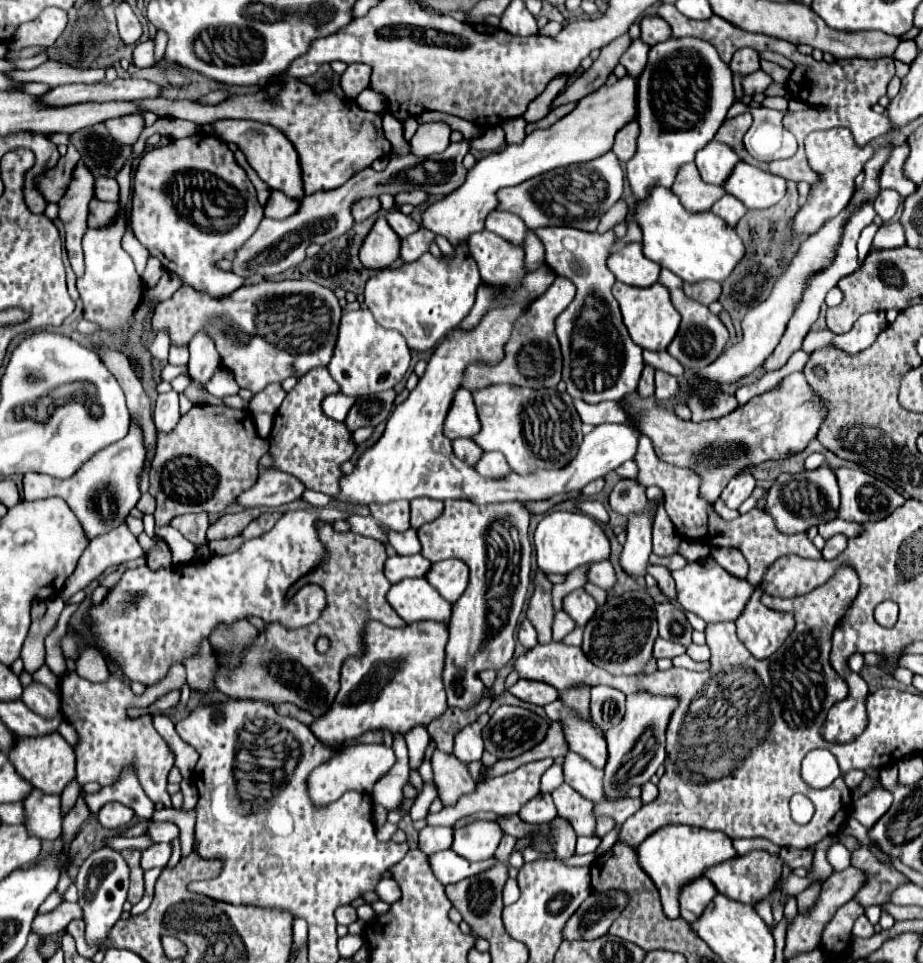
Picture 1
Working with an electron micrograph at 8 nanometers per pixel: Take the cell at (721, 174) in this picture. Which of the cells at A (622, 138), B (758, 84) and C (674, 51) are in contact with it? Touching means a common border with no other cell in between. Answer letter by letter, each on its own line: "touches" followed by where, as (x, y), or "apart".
A: apart
B: apart
C: touches (701, 149)

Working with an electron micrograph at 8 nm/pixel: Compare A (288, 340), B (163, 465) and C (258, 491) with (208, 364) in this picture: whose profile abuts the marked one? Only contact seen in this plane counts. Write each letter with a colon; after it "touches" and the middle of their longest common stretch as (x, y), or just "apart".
A: touches (211, 340)
B: apart
C: apart

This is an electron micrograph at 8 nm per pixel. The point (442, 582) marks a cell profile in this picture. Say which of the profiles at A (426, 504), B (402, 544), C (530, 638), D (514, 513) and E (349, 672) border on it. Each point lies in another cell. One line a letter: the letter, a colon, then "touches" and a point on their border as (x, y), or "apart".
A: apart
B: apart
C: apart
D: touches (466, 567)
E: apart

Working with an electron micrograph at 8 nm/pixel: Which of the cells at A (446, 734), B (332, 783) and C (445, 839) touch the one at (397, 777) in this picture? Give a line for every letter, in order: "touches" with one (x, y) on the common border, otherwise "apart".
A: apart
B: touches (389, 771)
C: apart

